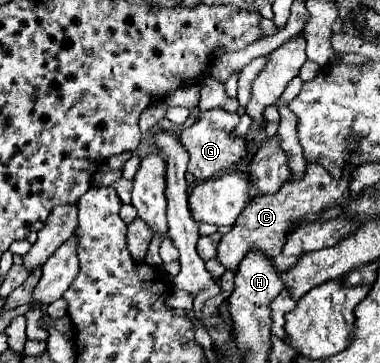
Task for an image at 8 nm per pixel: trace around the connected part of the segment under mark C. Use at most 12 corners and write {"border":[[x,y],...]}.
{"border":[[318,162],[276,194],[252,198],[222,236],[236,270],[250,248],[276,258],[286,232],[348,202],[348,180]]}

